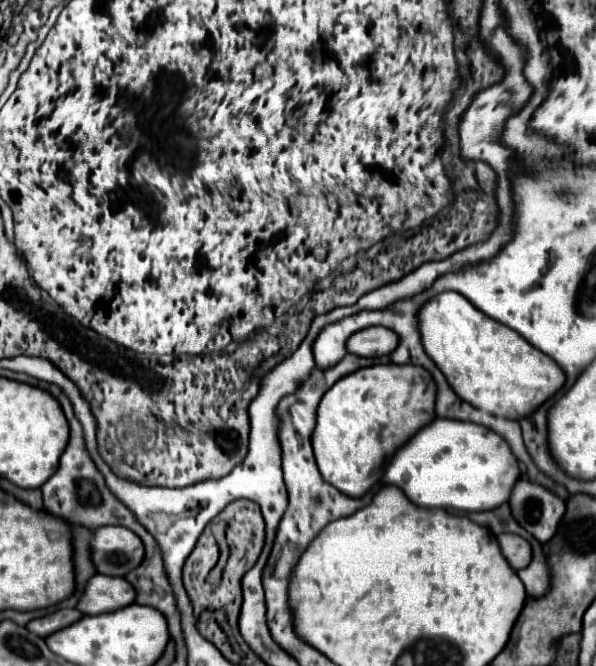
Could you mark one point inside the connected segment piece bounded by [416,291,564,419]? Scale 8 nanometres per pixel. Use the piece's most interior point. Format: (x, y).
(490, 366)

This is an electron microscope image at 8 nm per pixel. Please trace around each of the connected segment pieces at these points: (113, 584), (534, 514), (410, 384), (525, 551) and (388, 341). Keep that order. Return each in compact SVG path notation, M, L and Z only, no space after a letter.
M96 573L86 583L86 589L76 607L84 615L98 615L134 603L134 595L134 589L128 581L124 581L124 577Z
M518 481L514 485L508 505L518 525L534 535L540 543L546 543L554 537L566 511L566 505L560 497L530 481Z
M372 365L358 369L336 381L320 399L316 411L316 427L312 433L312 449L322 477L348 497L362 497L384 473L394 451L404 445L418 429L436 419L434 415L436 385L424 367L416 365Z
M502 533L496 537L500 551L504 555L504 559L510 563L510 567L514 567L516 571L520 571L522 567L526 567L530 563L530 545L528 541L524 541L518 535L512 533Z
M368 327L354 333L346 341L346 351L358 357L382 357L390 355L392 349L398 345L398 337L394 331L386 327Z

